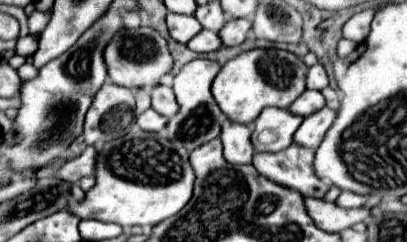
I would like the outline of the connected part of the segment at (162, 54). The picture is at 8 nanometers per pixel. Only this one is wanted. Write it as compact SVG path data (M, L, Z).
M127 28L121 34L117 34L105 48L105 62L109 66L109 80L133 92L139 88L151 90L157 84L161 84L163 76L173 72L173 56L169 52L167 40L153 28L137 28L137 30Z

